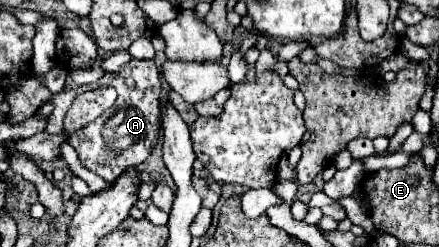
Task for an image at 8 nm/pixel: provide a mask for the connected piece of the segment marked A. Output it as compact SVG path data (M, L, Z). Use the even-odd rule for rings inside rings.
M130 60L118 72L106 72L100 78L100 84L110 84L118 90L116 104L100 118L74 132L68 142L88 170L102 176L106 182L114 182L122 172L142 164L158 140L160 74L154 60Z

